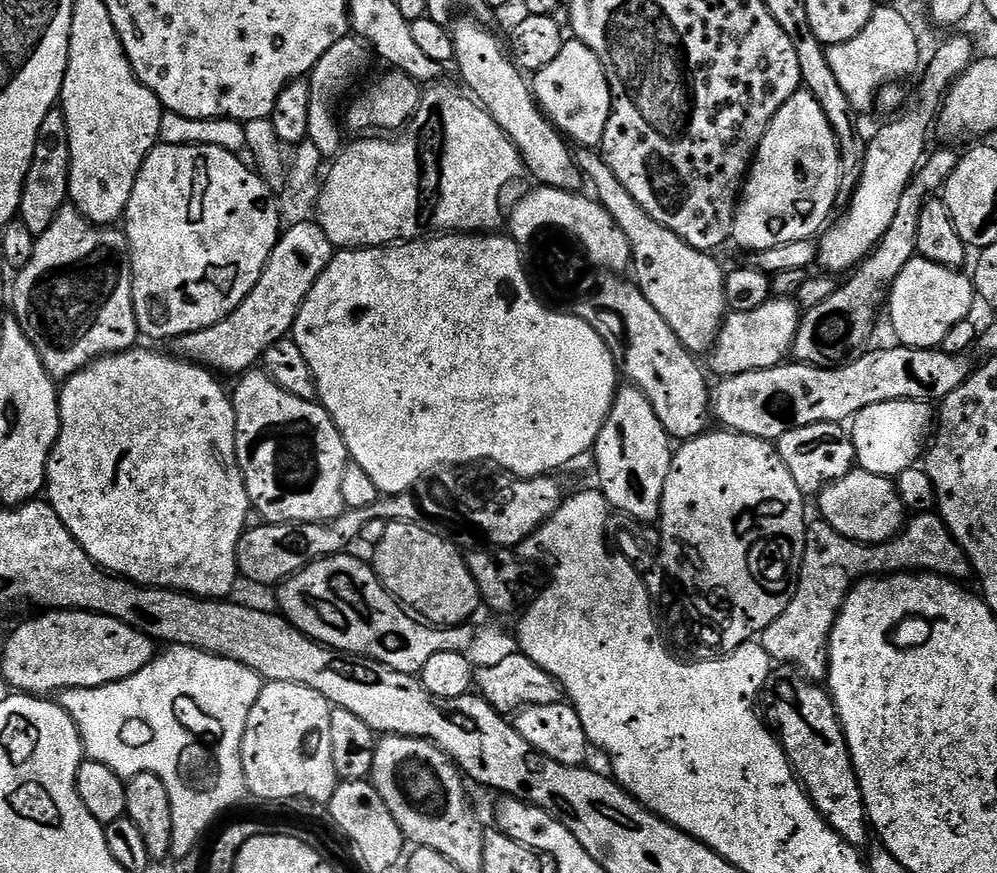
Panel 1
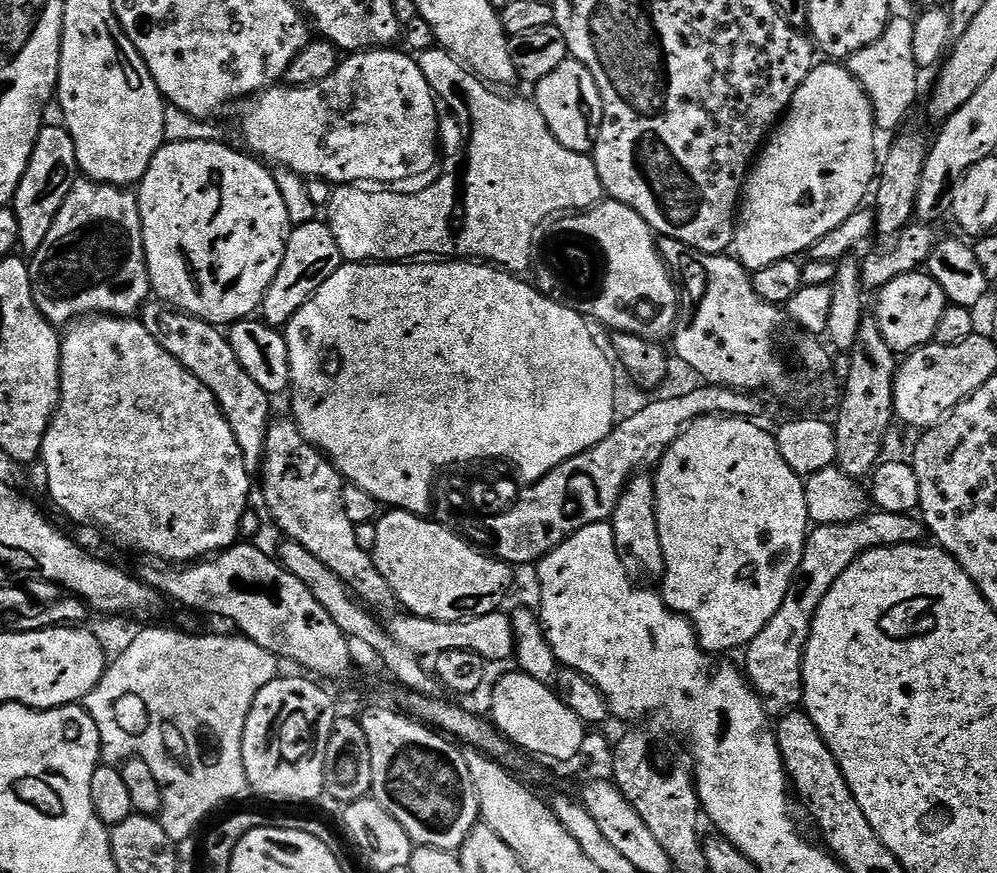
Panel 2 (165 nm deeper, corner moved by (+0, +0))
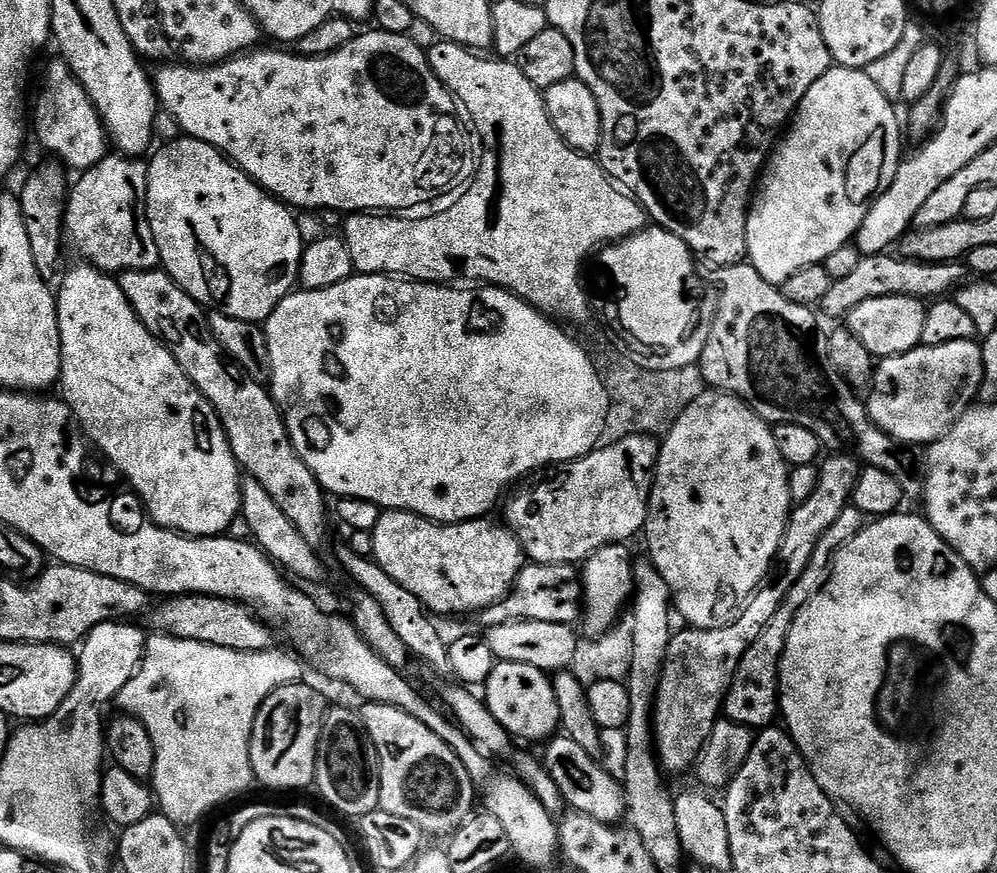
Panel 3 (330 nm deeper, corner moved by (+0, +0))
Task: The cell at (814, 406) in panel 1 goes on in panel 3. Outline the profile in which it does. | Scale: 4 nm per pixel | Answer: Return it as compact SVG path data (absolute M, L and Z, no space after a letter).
M648 434L623 436L585 456L557 462L533 488L514 497L503 519L520 537L525 557L534 564L576 566L599 548L624 544L635 532L637 535L648 518L648 496L656 471L658 444L652 439Z

